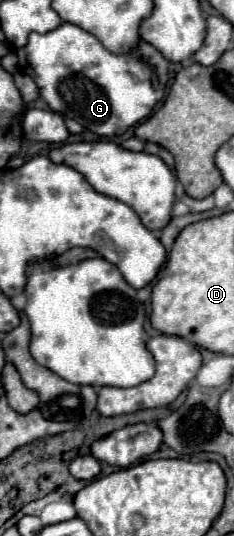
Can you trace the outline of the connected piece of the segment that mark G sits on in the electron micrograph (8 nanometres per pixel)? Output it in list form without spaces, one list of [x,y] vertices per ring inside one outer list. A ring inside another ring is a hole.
[[[63,23],[57,29],[49,33],[31,33],[29,41],[25,47],[17,51],[19,57],[19,69],[23,73],[29,73],[37,87],[41,97],[49,103],[49,107],[63,117],[75,119],[81,123],[85,129],[101,135],[101,137],[115,137],[123,135],[131,125],[147,119],[153,111],[153,107],[165,97],[165,85],[169,77],[169,61],[149,43],[141,41],[135,55],[115,55],[107,51],[97,37],[87,33],[85,29],[73,25],[73,23]]]

